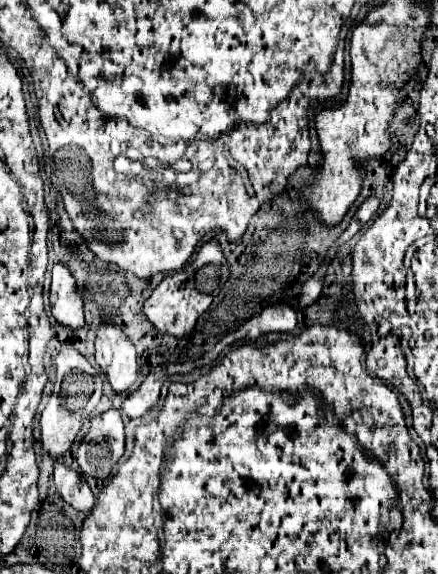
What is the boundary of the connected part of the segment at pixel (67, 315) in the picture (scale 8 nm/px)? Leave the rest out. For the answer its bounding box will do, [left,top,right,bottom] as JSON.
[51,263,85,329]

